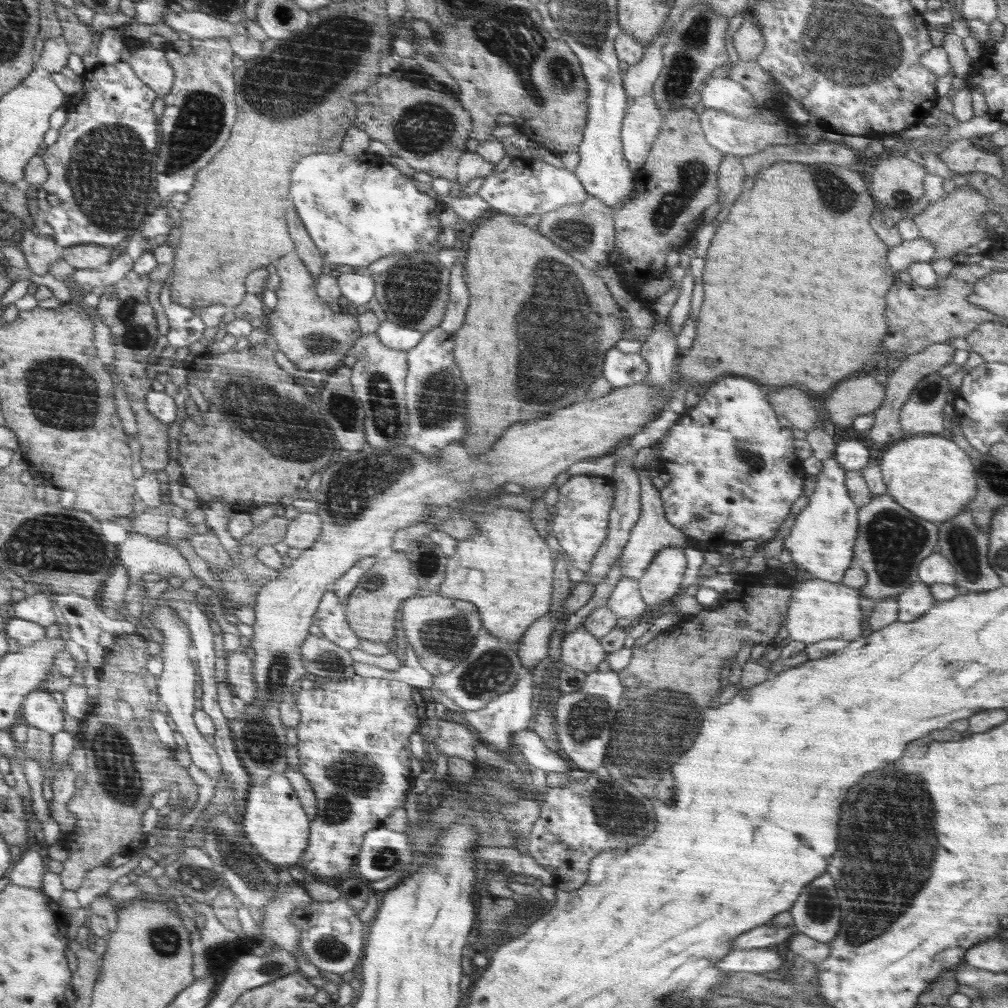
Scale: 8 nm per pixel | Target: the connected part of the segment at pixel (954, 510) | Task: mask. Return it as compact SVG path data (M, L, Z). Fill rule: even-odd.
M947 434L912 435L912 438L902 438L892 443L880 458L879 468L888 495L921 519L938 523L956 516L964 508L964 504L968 504L974 498L977 470L974 470L972 464L973 460L966 455L965 450L962 450Z

